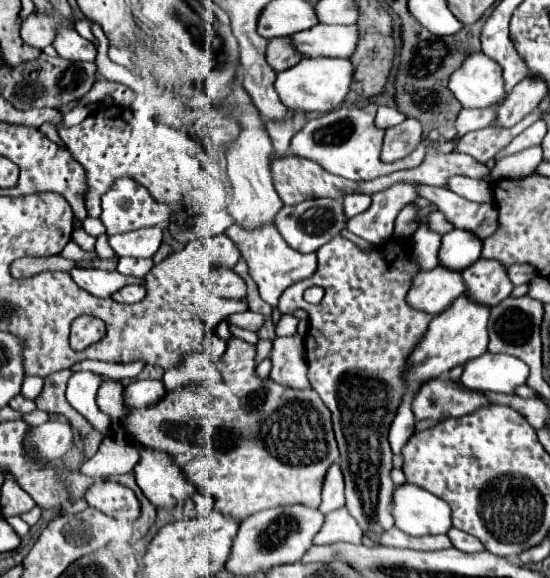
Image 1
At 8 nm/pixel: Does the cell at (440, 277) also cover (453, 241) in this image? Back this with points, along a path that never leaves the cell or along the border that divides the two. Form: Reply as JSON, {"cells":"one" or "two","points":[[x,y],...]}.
{"cells":"two","points":[[438,266],[446,267],[451,271],[461,272]]}

